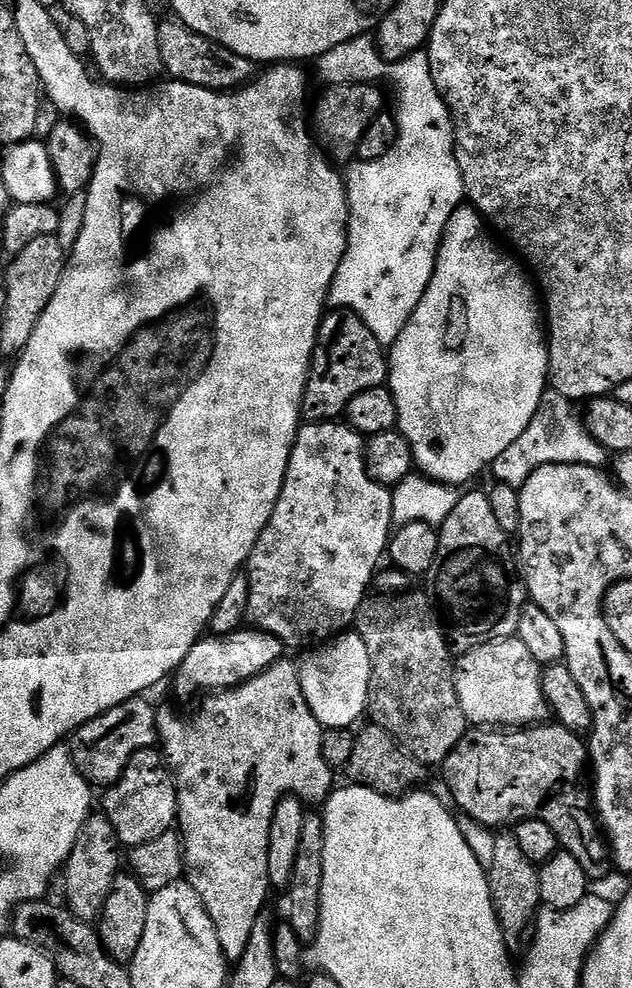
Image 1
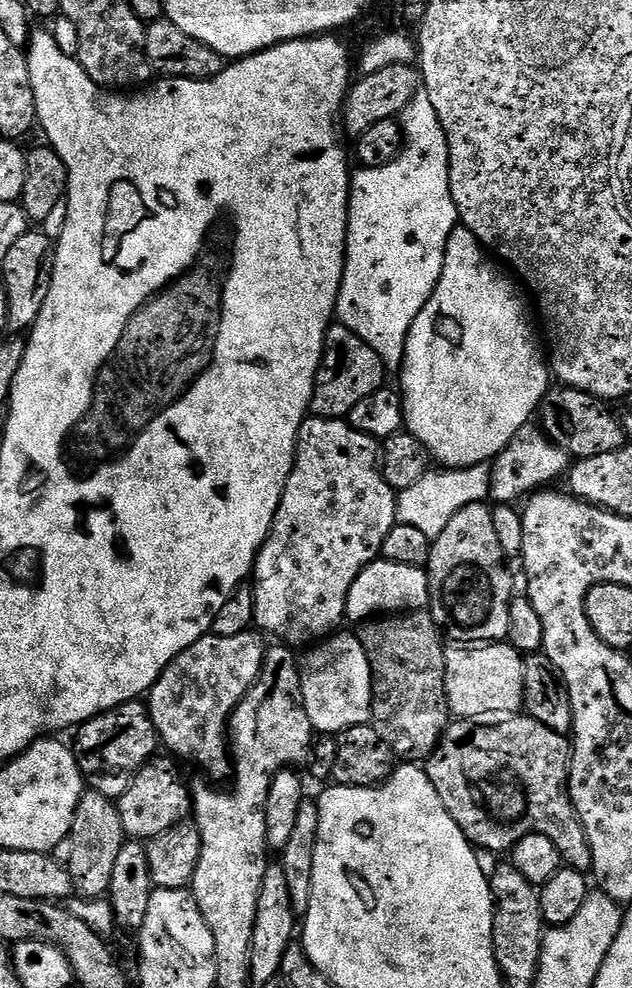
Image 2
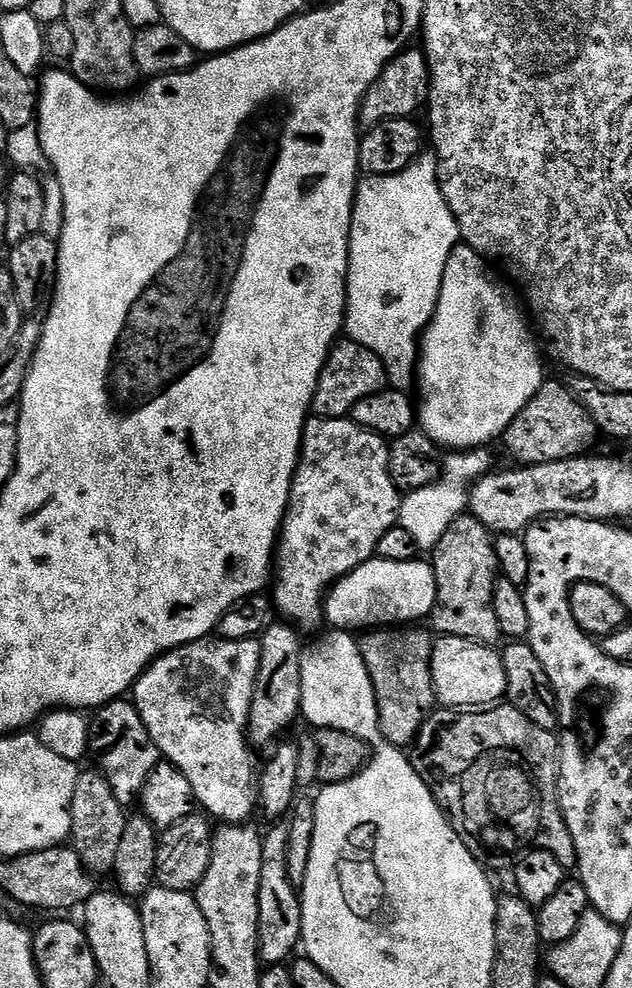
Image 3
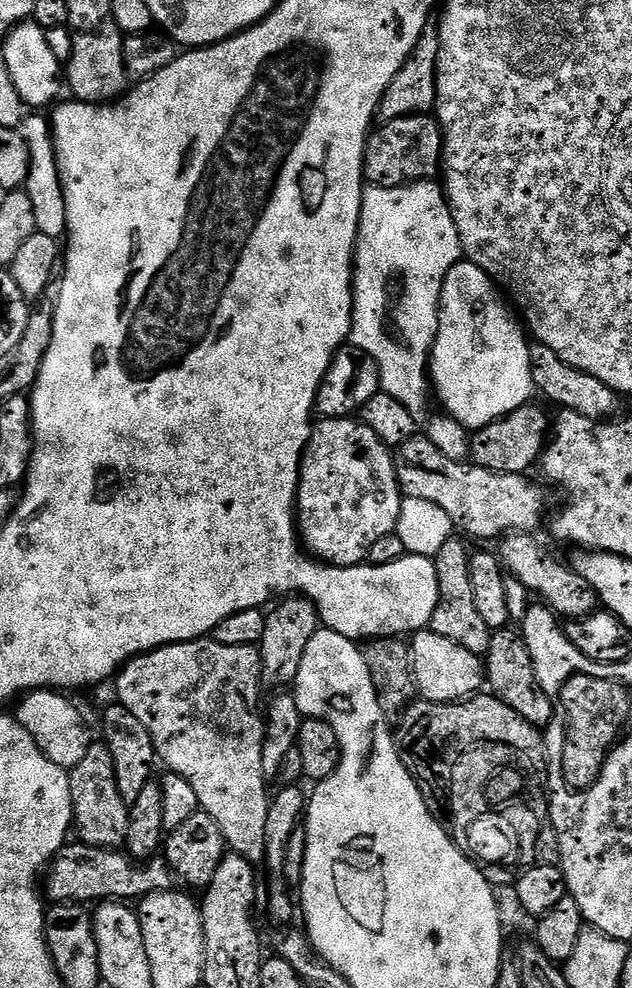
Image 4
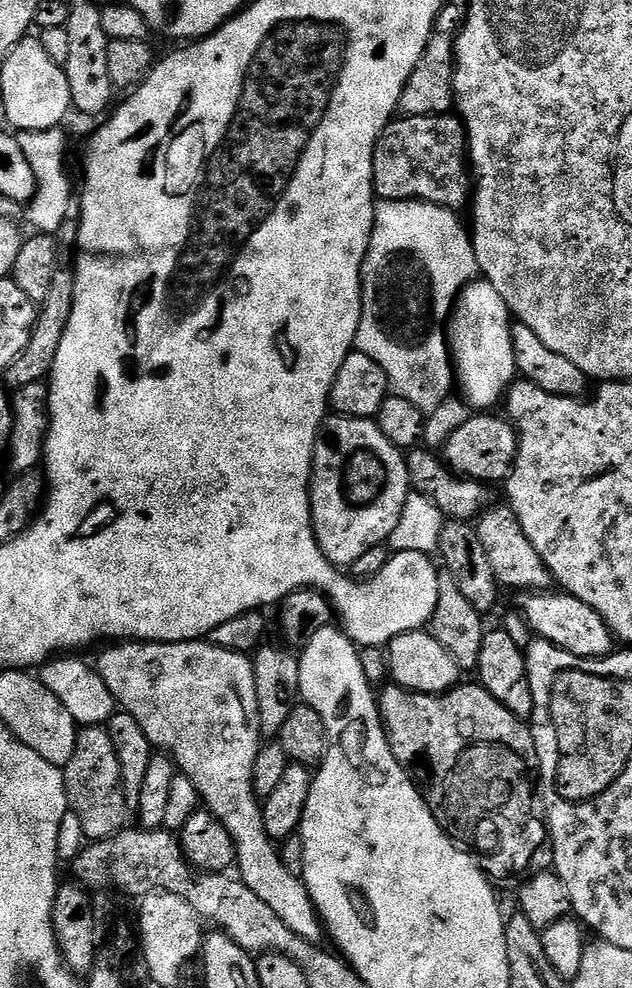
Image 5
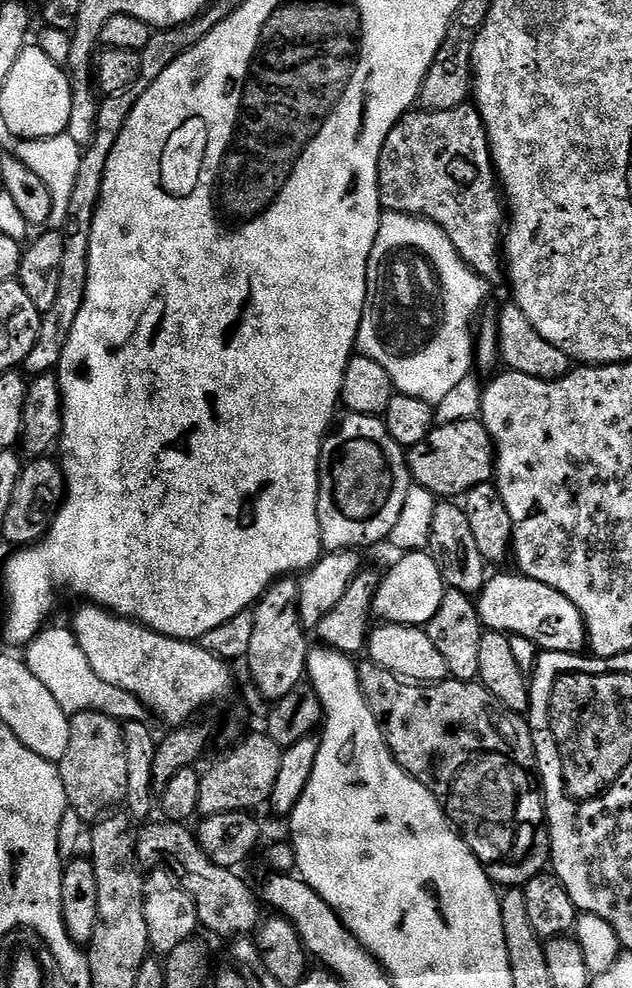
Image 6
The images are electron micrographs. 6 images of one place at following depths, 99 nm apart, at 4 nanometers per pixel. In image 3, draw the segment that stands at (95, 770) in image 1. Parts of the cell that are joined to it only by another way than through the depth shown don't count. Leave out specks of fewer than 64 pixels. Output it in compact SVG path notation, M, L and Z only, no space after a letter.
M121 698L95 709L90 716L88 732L88 752L91 758L93 756L96 759L95 767L110 784L110 790L114 790L114 798L118 798L118 802L125 806L135 805L139 801L142 786L146 786L146 778L150 778L154 766L162 760L158 746L154 746L154 738L150 738L150 730L146 730L146 722L142 722L135 704L131 699Z

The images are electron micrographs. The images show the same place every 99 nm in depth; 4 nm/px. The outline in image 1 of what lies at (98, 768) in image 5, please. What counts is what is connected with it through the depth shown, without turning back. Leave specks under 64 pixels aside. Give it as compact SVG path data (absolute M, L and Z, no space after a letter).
M102 814L89 816L62 868L64 896L68 899L65 900L66 906L79 920L99 921L100 911L106 906L106 898L110 898L112 893L114 878L121 875L119 864L122 864L122 845L114 826L110 826Z

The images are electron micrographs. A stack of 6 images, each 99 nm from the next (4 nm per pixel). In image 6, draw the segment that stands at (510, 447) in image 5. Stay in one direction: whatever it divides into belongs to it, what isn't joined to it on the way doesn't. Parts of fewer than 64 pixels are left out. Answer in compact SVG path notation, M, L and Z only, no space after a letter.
M464 419L433 427L432 432L406 456L411 479L423 491L438 498L458 498L476 485L489 483L495 475L495 448L479 419Z

